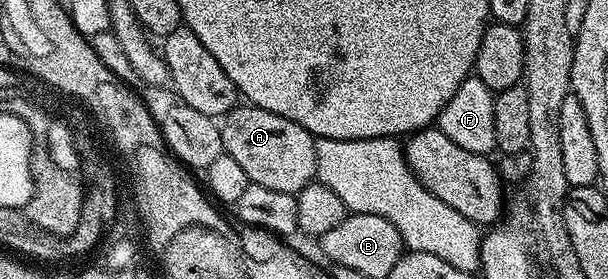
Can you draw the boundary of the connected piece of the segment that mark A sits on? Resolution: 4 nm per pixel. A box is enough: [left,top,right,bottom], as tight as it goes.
[220,105,317,195]

